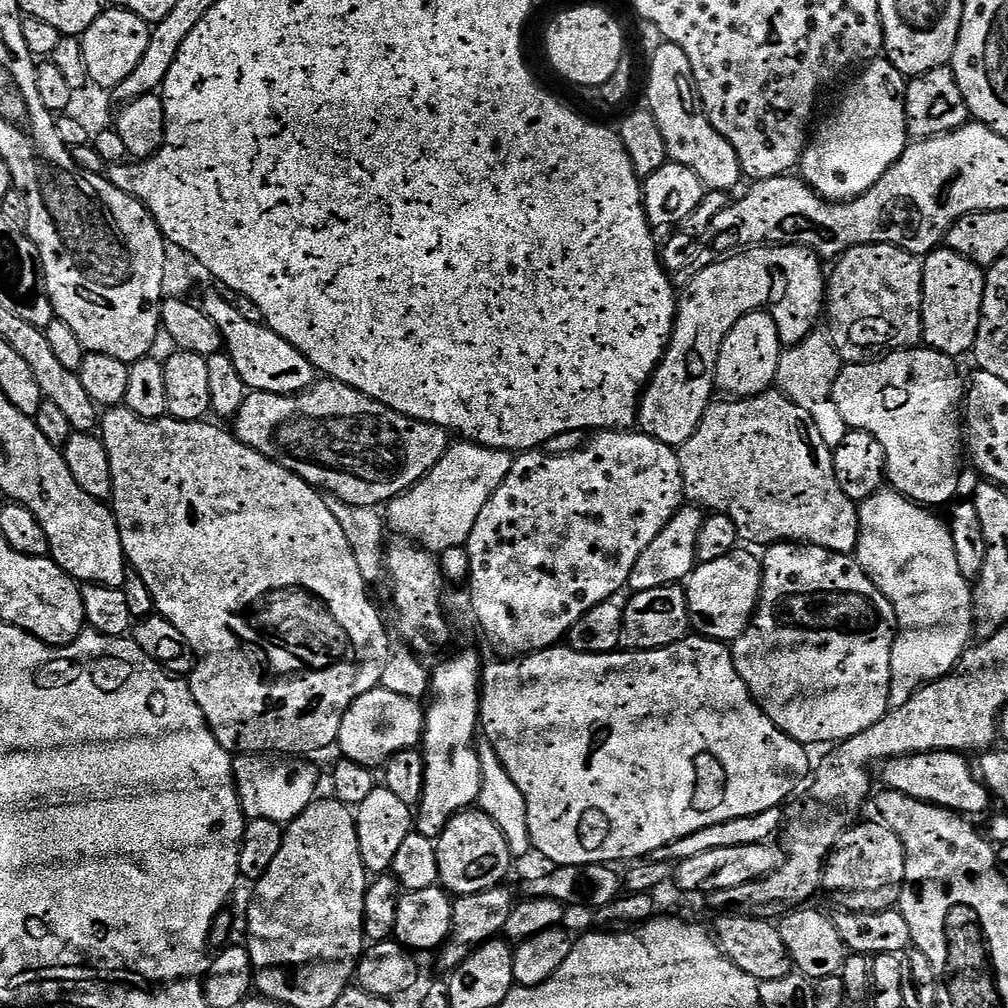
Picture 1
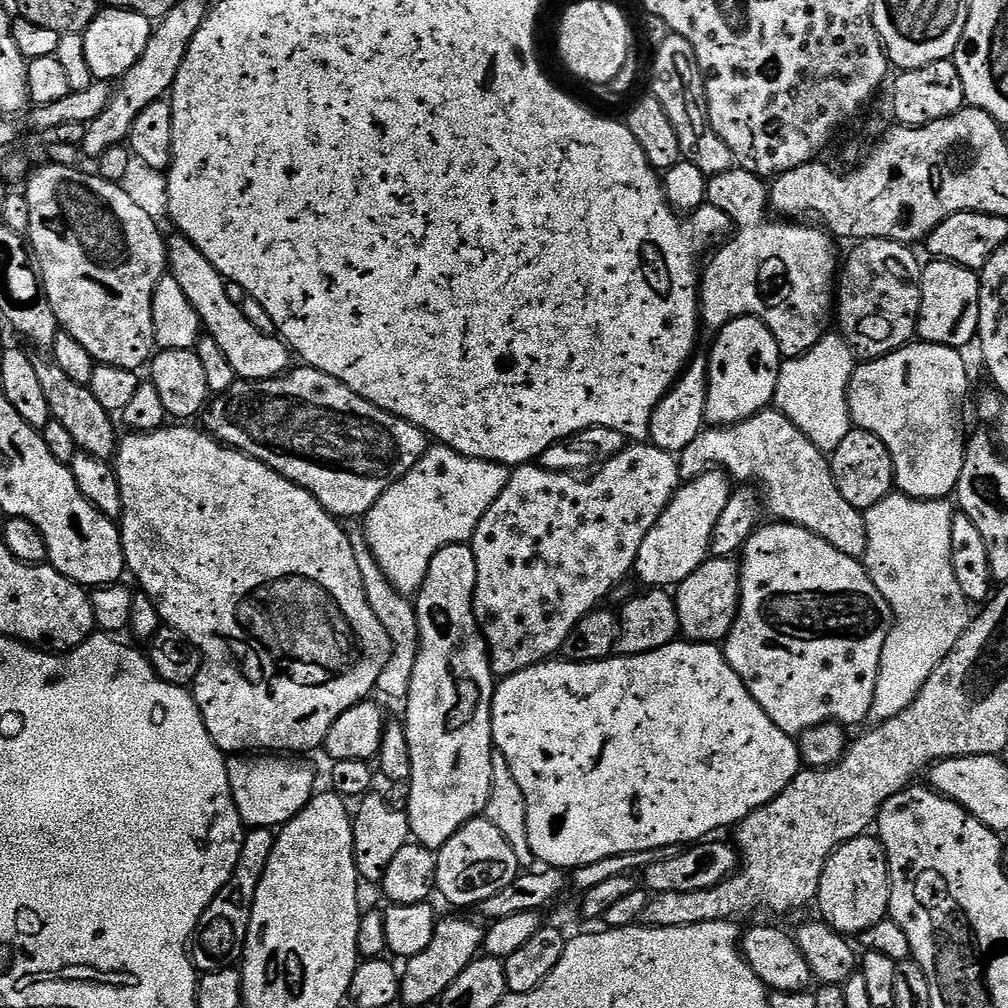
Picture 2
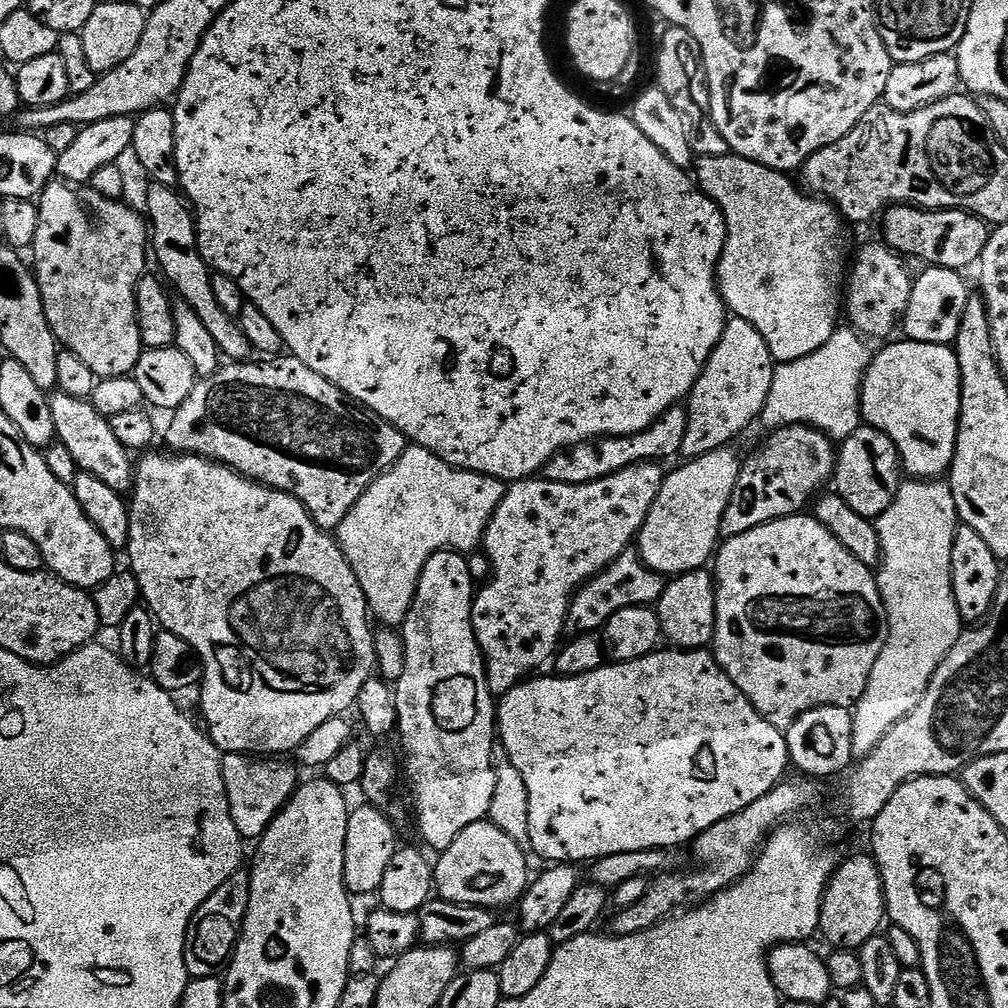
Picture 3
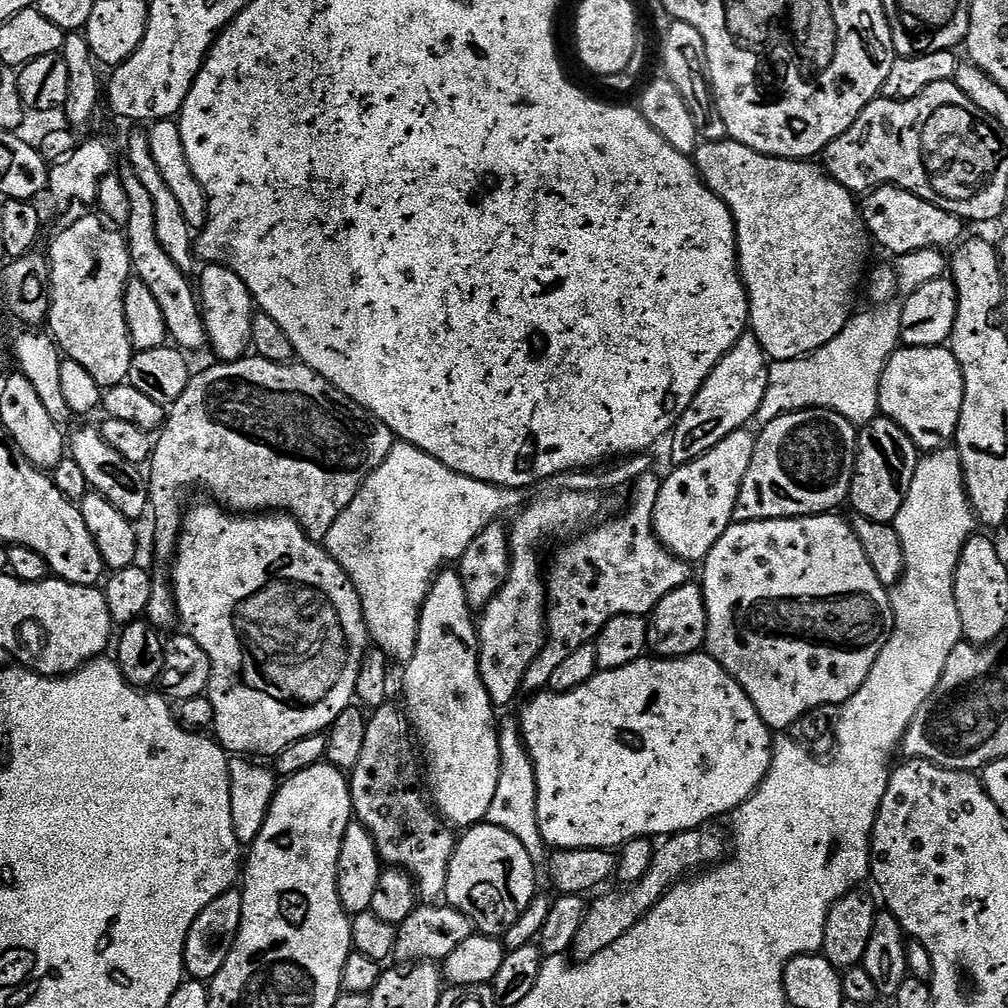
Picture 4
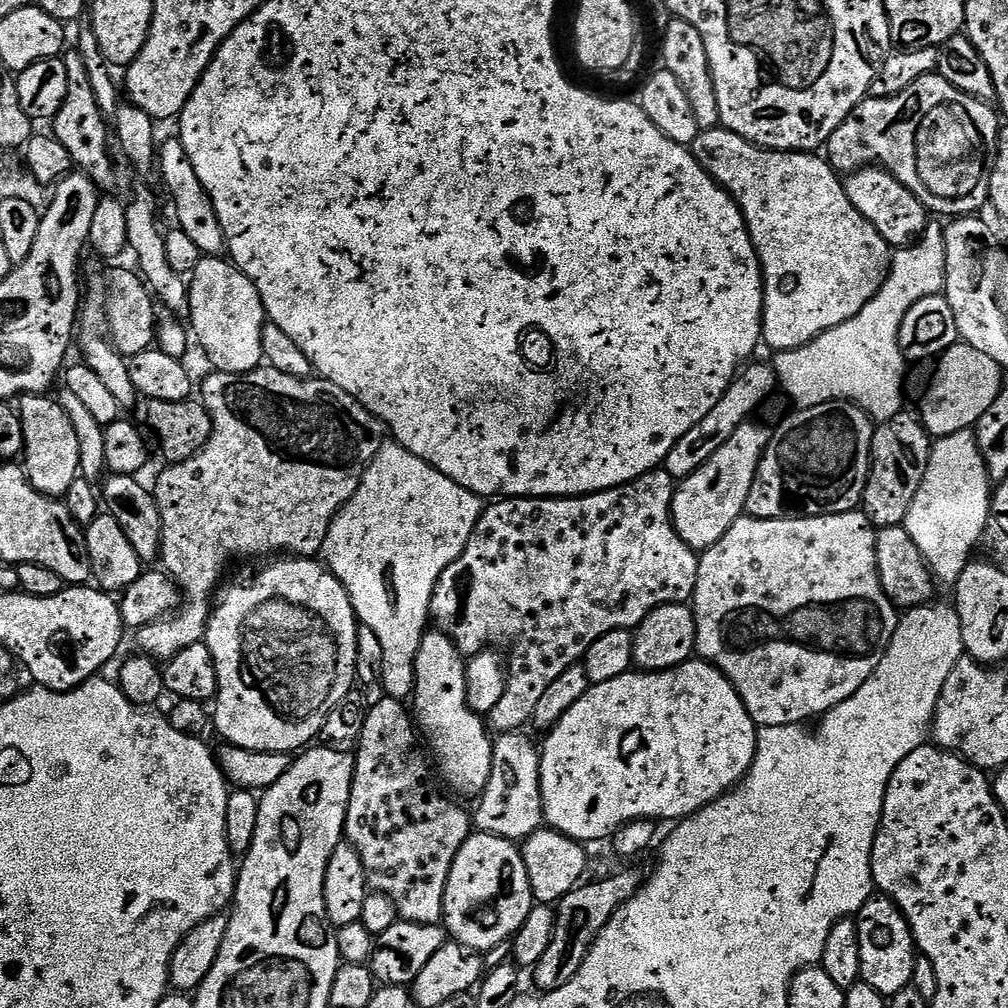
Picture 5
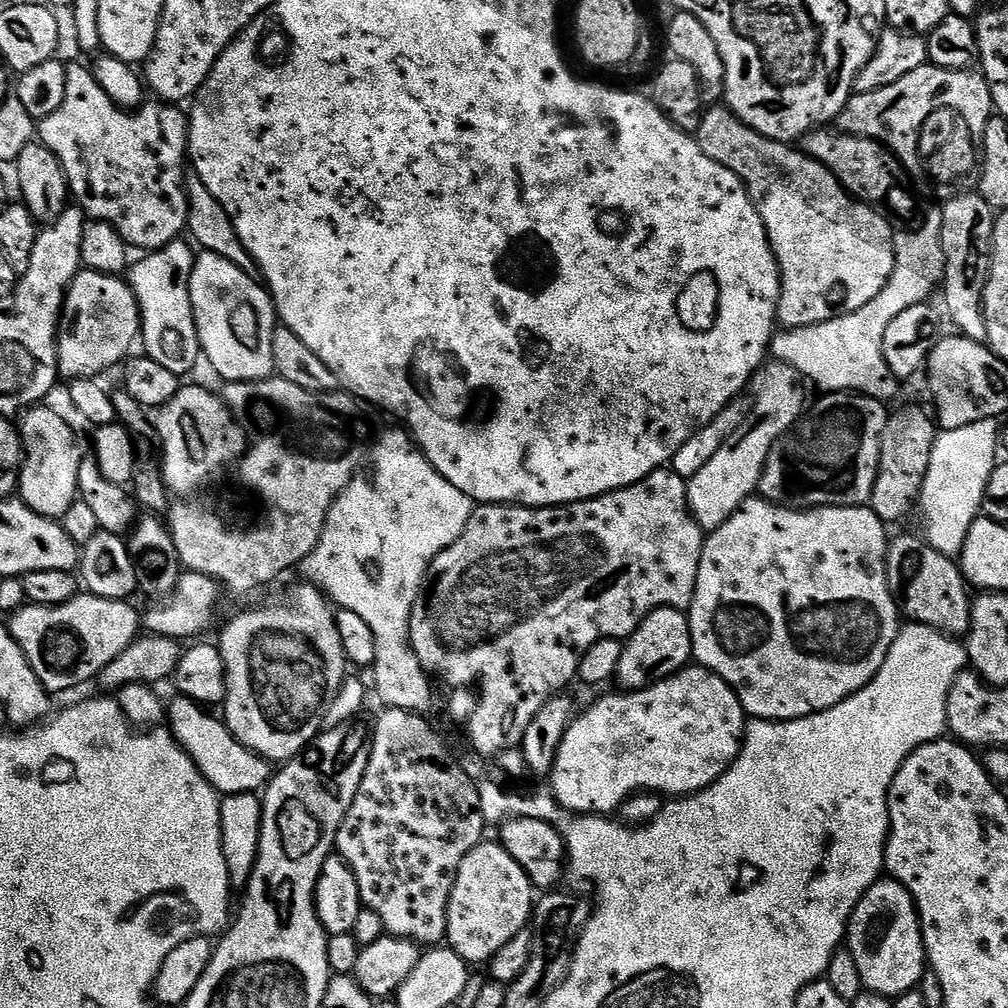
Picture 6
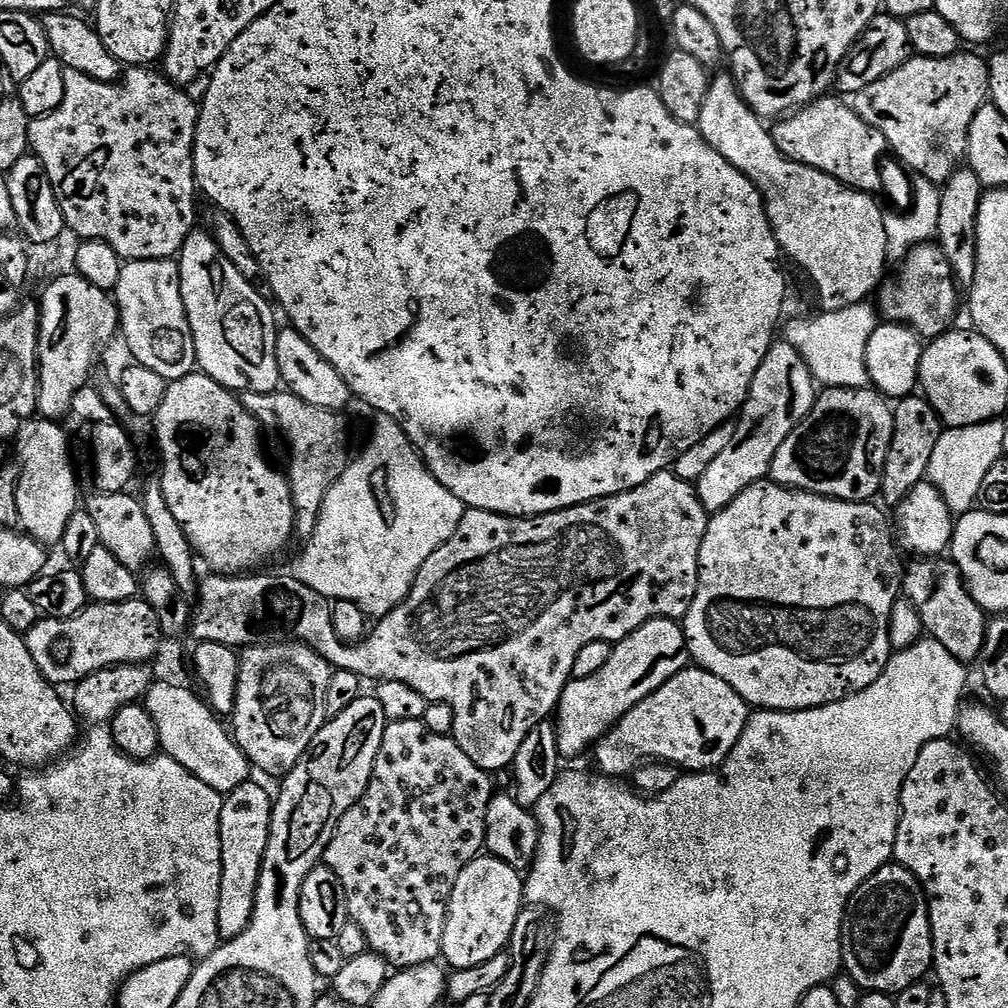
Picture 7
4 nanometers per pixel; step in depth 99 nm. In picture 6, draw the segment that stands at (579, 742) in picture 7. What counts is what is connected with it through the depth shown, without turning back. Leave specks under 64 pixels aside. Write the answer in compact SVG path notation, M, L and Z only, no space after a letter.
M659 608L637 626L634 635L628 637L614 680L620 683L623 691L637 692L673 676L691 660L692 635L687 615L679 608Z

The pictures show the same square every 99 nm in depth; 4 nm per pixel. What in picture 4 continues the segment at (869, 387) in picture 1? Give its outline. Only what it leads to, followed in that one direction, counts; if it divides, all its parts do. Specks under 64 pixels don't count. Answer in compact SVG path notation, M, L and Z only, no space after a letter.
M900 347L887 362L879 382L879 411L887 418L902 426L917 449L926 452L932 446L932 436L951 439L956 432L962 402L964 401L964 379L951 349L938 347Z

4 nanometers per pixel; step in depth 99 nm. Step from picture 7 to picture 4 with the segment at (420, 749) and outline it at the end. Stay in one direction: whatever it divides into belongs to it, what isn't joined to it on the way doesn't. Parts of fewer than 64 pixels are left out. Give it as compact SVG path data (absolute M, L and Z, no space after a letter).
M385 702L368 716L366 742L362 742L362 758L358 758L355 768L350 772L352 811L355 819L371 836L381 861L385 865L404 869L416 881L416 891L421 901L436 902L443 897L446 890L446 874L450 858L456 849L457 837L452 836L453 829L446 826L444 820L434 811L433 805L426 799L425 793L420 793L420 788L416 785L418 760L416 756L416 760L412 757L414 744L410 739L409 725L402 719L401 709L397 708L392 702Z

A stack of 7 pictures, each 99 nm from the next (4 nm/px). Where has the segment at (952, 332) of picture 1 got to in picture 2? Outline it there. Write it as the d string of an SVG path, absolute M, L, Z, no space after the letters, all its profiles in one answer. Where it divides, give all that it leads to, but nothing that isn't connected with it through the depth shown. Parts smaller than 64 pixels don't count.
M932 260L920 274L920 327L918 336L925 344L966 349L980 331L980 277L973 269L949 260Z

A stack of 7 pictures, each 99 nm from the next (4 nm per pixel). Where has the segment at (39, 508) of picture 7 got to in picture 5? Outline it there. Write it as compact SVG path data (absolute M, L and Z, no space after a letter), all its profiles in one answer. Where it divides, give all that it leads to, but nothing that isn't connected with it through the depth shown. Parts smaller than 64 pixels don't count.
M44 394L19 397L18 417L24 432L22 467L28 483L35 486L43 496L62 498L68 493L70 482L80 472L80 443L72 431L65 411Z

